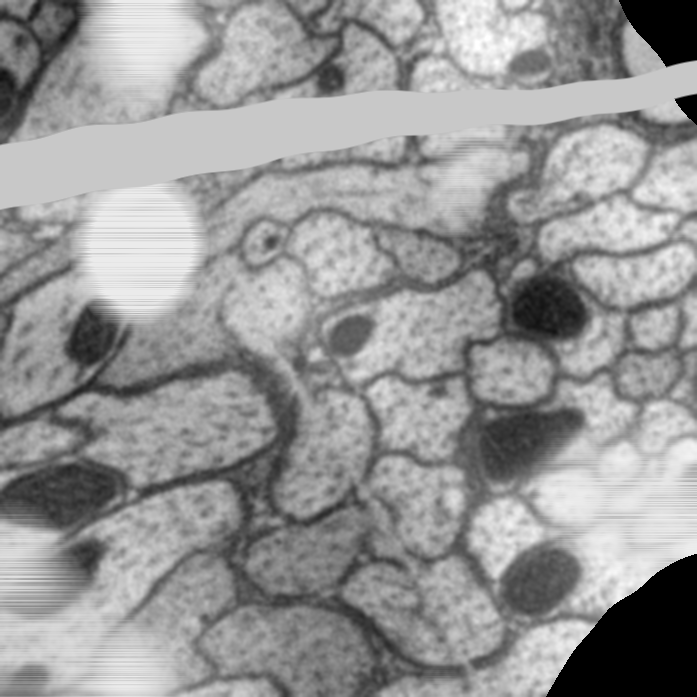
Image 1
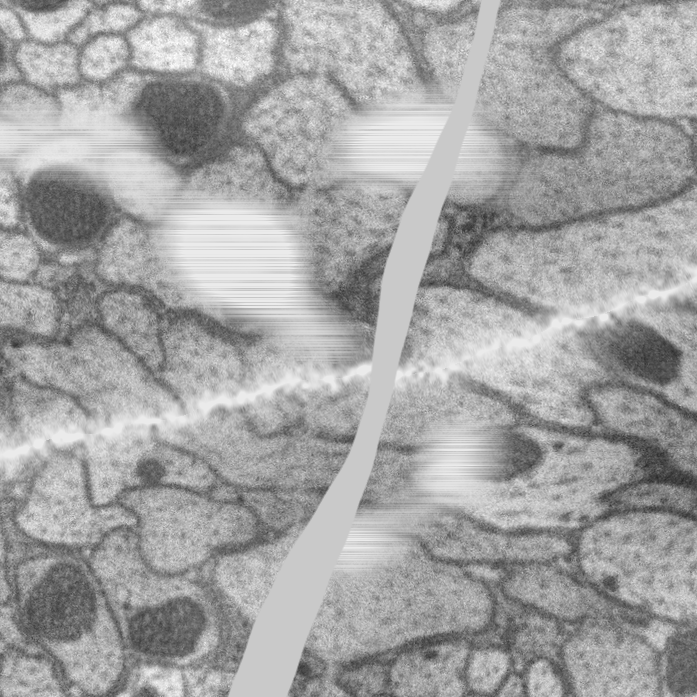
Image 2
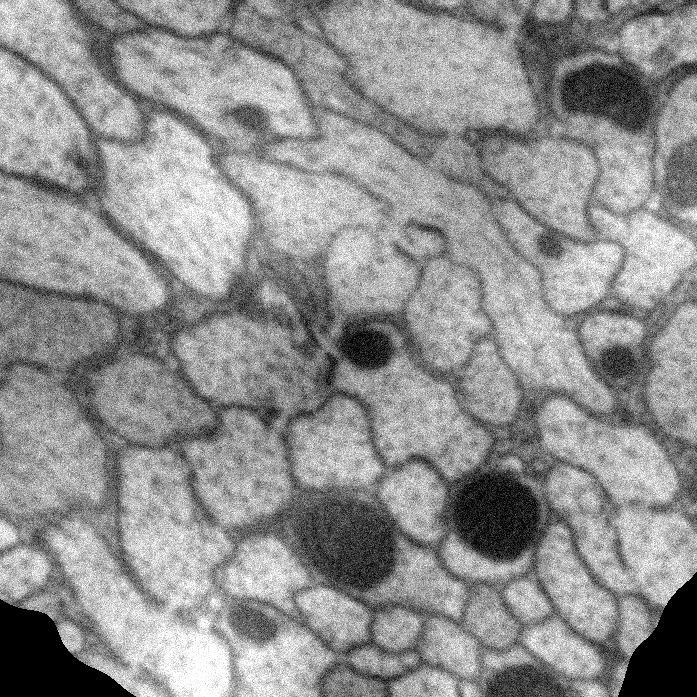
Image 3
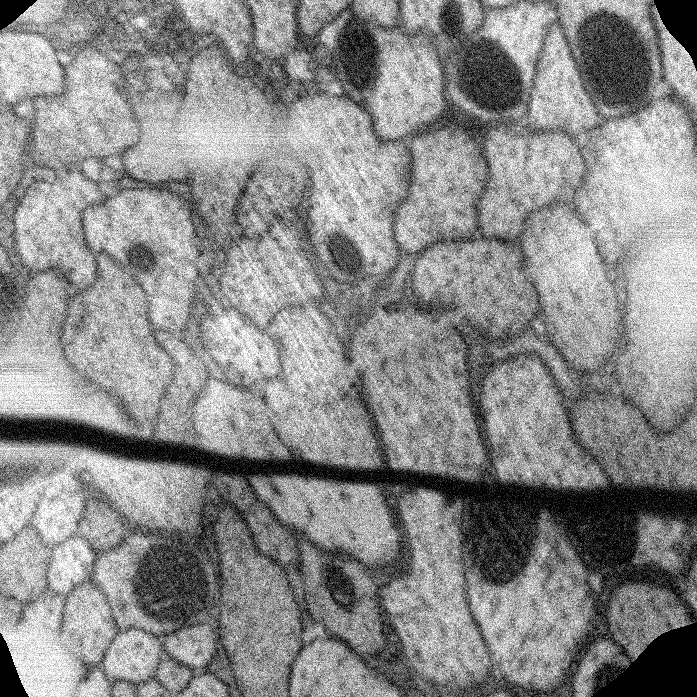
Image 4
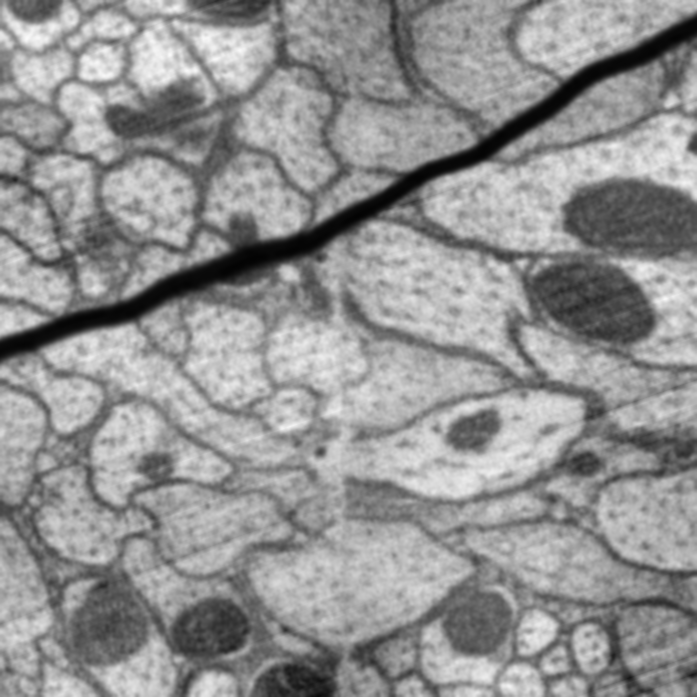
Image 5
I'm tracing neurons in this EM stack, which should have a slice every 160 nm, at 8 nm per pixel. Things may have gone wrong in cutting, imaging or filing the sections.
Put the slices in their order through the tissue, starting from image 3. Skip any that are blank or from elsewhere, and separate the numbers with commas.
3, 2, 1, 5, 4

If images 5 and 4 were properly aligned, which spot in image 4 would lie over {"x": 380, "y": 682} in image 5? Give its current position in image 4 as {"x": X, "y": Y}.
{"x": 70, "y": 513}

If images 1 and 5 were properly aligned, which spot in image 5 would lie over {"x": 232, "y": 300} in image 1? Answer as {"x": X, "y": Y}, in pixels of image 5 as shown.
{"x": 353, "y": 374}

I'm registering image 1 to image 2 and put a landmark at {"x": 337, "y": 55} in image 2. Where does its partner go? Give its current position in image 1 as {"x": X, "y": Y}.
{"x": 412, "y": 596}

